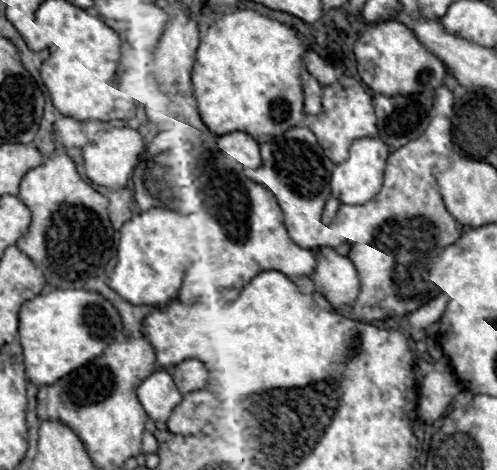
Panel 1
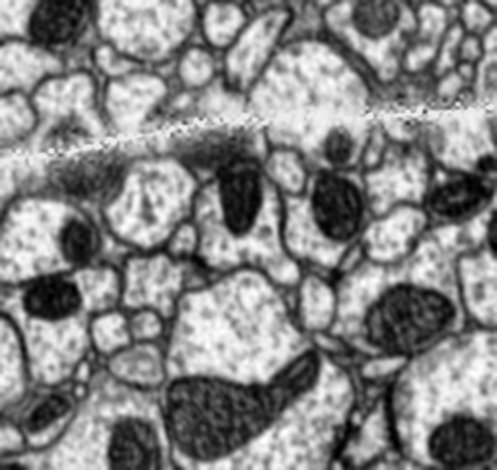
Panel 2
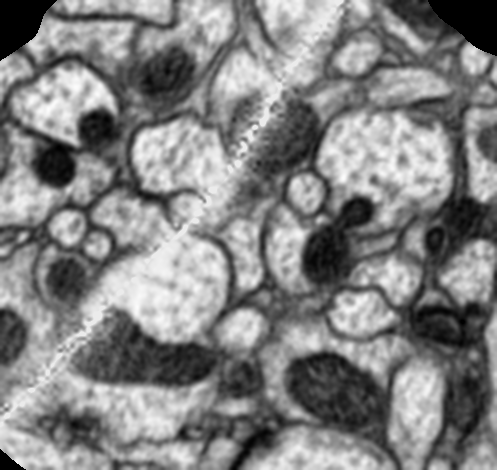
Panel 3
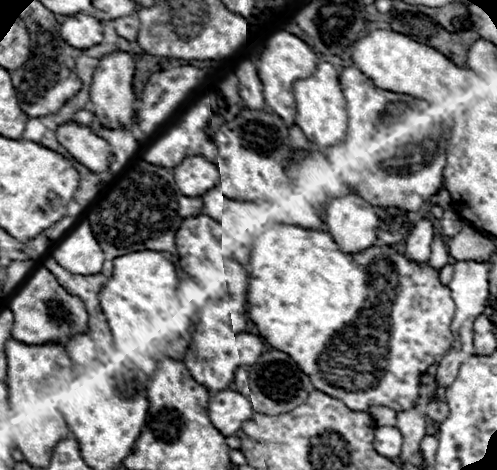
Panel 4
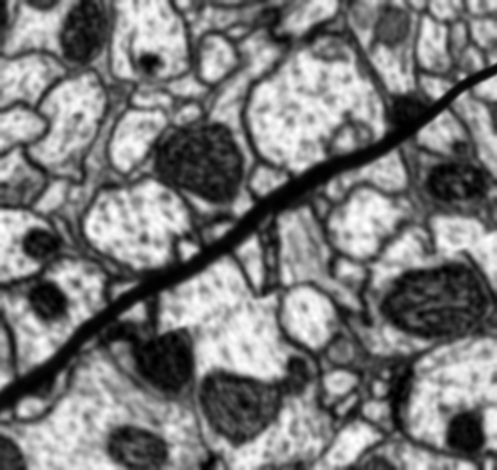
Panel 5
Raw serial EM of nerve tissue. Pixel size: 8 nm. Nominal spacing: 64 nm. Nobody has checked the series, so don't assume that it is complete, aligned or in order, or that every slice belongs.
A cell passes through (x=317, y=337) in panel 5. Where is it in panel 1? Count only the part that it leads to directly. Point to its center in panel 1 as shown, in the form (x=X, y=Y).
(x=335, y=276)

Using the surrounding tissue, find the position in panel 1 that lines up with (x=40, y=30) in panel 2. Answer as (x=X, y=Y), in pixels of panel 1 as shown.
(x=3, y=128)

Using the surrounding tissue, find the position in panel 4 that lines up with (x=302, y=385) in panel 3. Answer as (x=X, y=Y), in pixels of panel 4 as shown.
(x=402, y=168)

